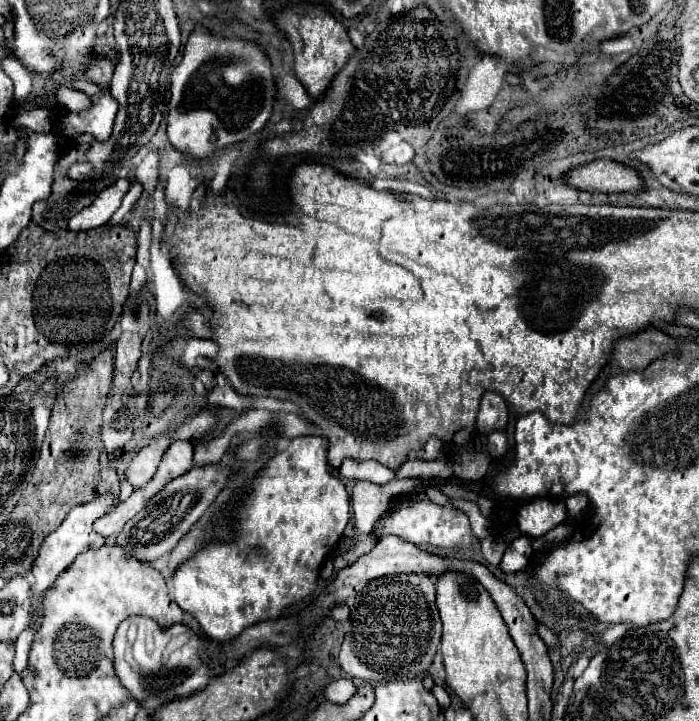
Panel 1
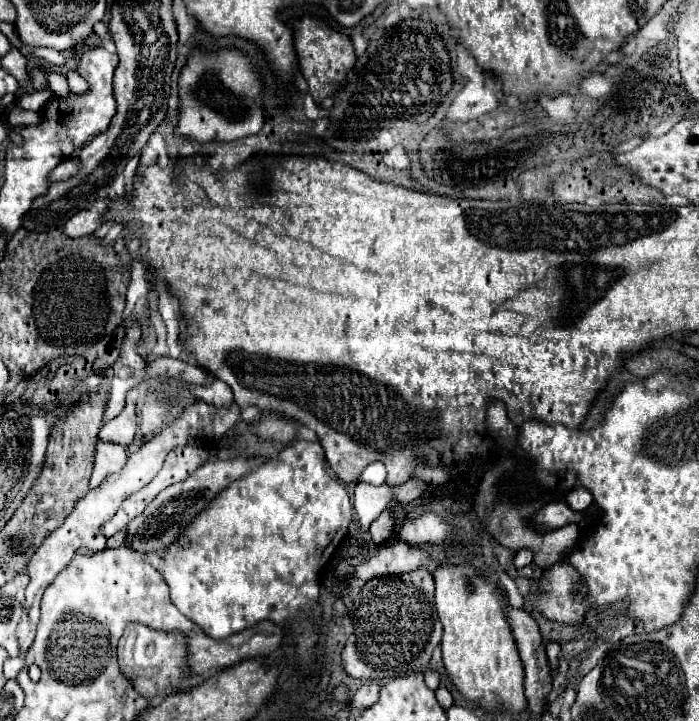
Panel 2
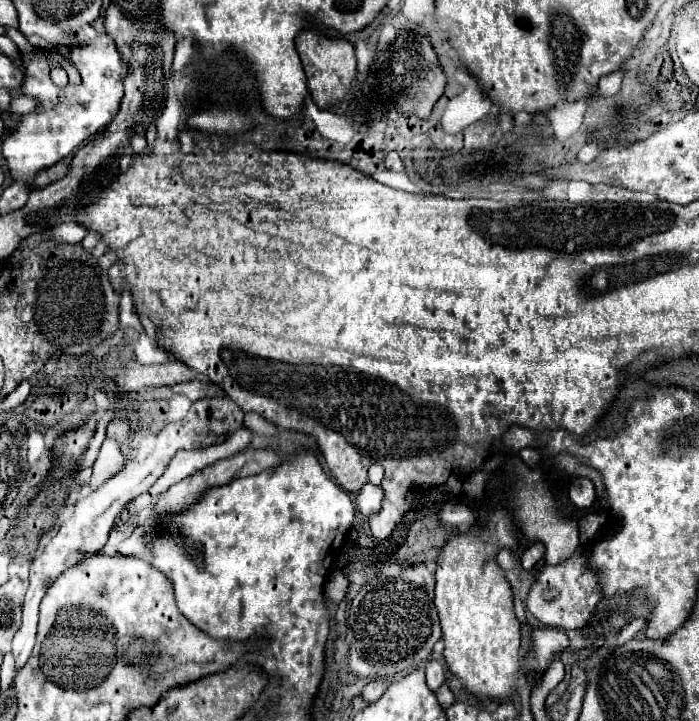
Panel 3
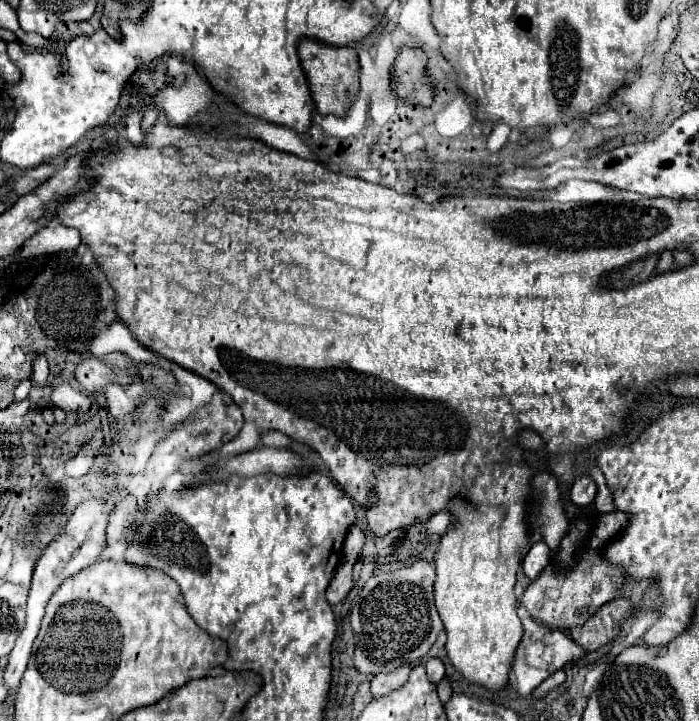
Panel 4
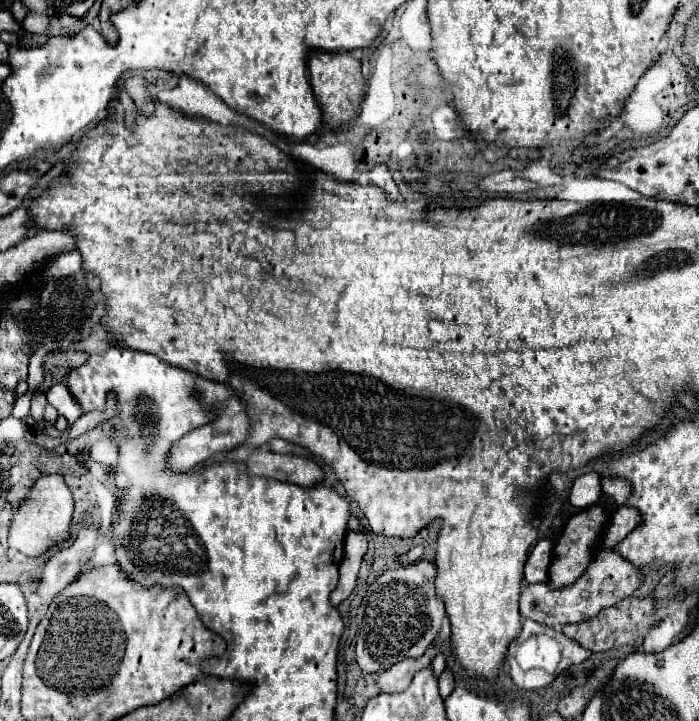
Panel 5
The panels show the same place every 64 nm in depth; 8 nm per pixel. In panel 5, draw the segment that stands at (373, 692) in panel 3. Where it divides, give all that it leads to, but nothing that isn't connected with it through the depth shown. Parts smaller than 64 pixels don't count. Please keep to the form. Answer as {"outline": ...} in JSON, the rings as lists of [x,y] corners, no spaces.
{"outline":[[[430,646],[428,652],[422,658],[402,660],[402,662],[394,664],[394,668],[388,668],[388,670],[380,672],[378,678],[376,678],[378,690],[380,692],[402,692],[402,690],[406,690],[412,676],[414,676],[414,672],[426,668],[432,662],[434,656],[436,656],[436,650],[434,650],[434,646]]]}

